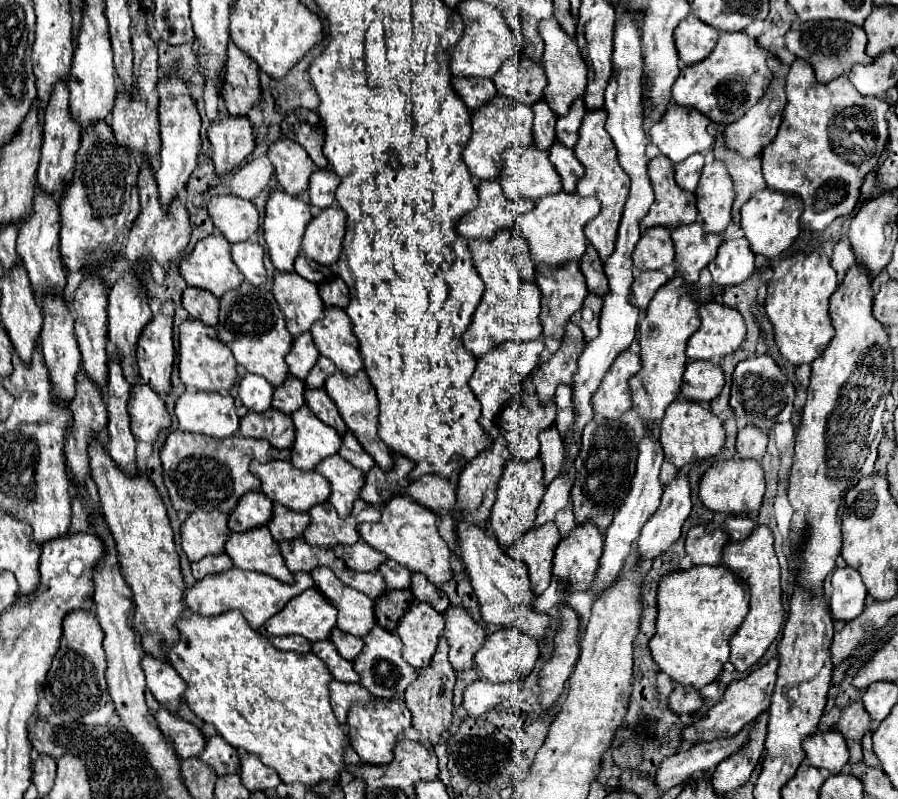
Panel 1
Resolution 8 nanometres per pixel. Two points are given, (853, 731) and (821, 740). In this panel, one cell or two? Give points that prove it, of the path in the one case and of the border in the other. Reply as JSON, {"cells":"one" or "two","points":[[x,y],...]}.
{"cells":"two","points":[[833,727],[836,728],[840,733],[842,733],[844,739],[846,740],[846,743],[848,744],[849,765]]}

